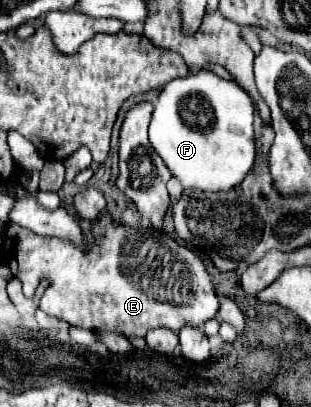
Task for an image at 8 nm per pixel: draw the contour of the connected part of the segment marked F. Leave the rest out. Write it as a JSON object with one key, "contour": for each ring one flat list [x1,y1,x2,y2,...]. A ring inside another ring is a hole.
{"contour":[[200,70,198,74,188,74,186,78,174,78,162,88,154,104,150,142,156,154,166,162,170,172,182,182,184,188,202,192,228,192,246,178,256,162,252,98,234,80,224,80,210,70],[188,96,210,100,216,120,212,128,200,132,184,126,178,110,182,98]]}

